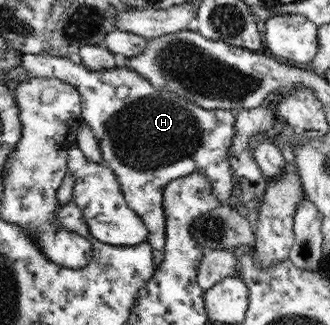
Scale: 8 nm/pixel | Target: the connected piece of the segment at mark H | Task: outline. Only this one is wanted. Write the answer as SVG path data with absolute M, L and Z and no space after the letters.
M25 55L22 66L31 72L32 76L41 78L58 78L76 86L83 99L83 117L95 133L102 154L102 160L118 178L122 193L127 204L144 220L149 234L148 243L153 250L163 251L167 245L167 216L164 214L164 188L169 181L175 180L176 175L189 176L200 172L210 180L213 196L221 204L226 204L234 190L234 178L231 174L227 151L233 136L235 136L235 112L232 109L216 108L207 110L181 95L167 89L154 87L143 75L127 67L92 71L83 63L76 64L69 57L61 58L44 55Z

